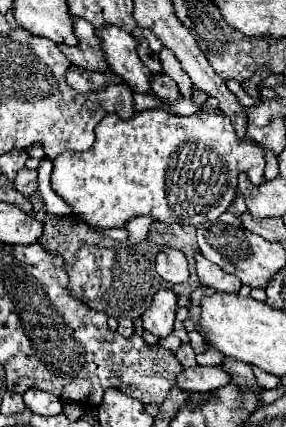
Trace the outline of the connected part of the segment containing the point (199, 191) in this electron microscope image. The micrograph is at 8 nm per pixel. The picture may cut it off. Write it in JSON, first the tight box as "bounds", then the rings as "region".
{"bounds":[52,110,266,228],"region":[[[142,110],[142,112],[134,112],[132,118],[122,120],[118,114],[106,114],[100,124],[96,126],[96,142],[88,152],[62,152],[60,156],[54,158],[54,172],[52,172],[52,188],[72,206],[74,214],[78,214],[86,224],[90,224],[92,228],[122,228],[126,224],[128,218],[132,216],[152,216],[154,220],[162,220],[166,224],[192,224],[192,226],[200,226],[204,220],[216,220],[222,212],[226,212],[236,196],[236,182],[238,182],[238,174],[246,172],[250,182],[254,186],[264,182],[264,166],[266,166],[266,152],[260,144],[256,144],[254,140],[240,140],[232,122],[228,120],[228,116],[224,116],[222,112],[206,112],[200,110],[192,116],[174,116],[174,114],[166,114],[166,110]]]}

